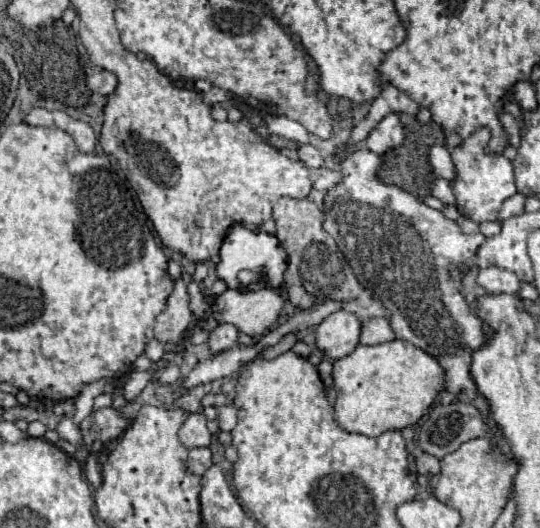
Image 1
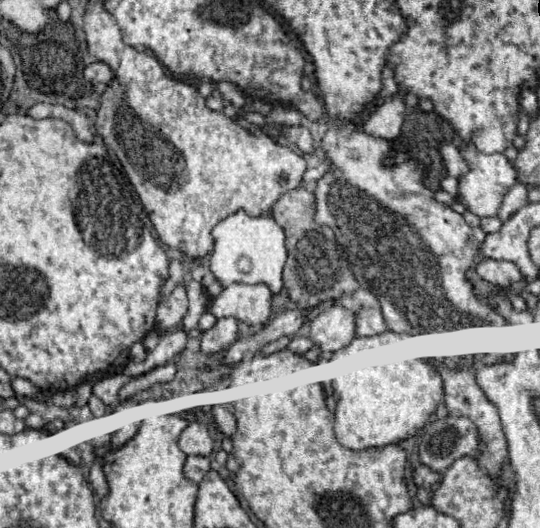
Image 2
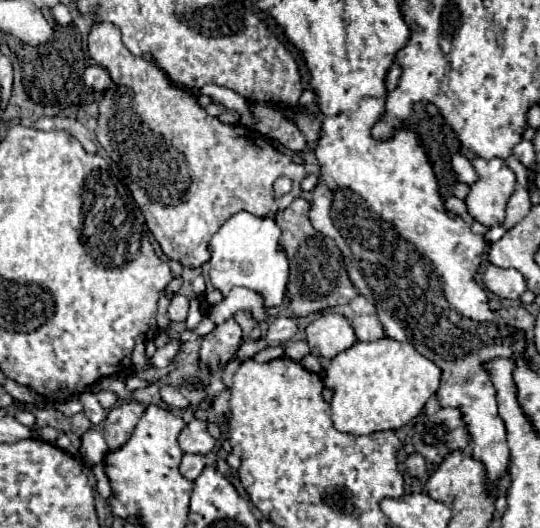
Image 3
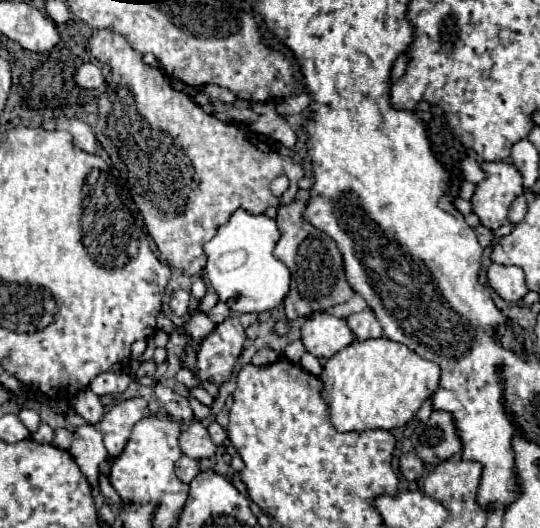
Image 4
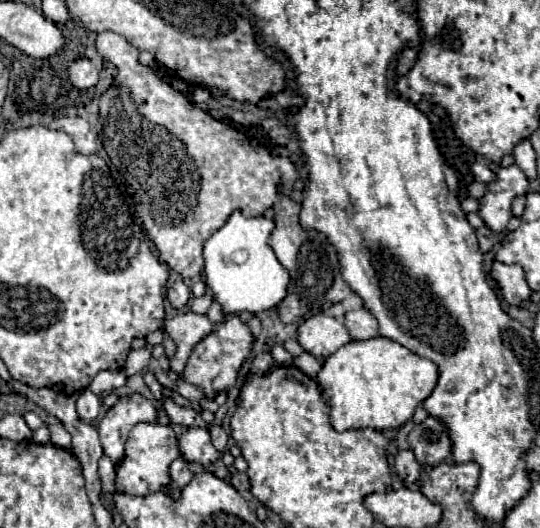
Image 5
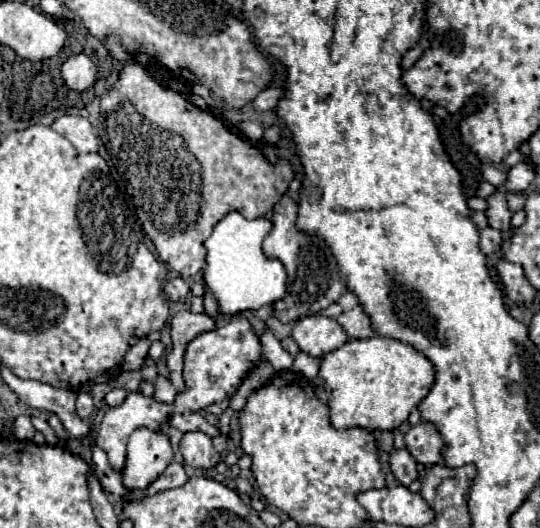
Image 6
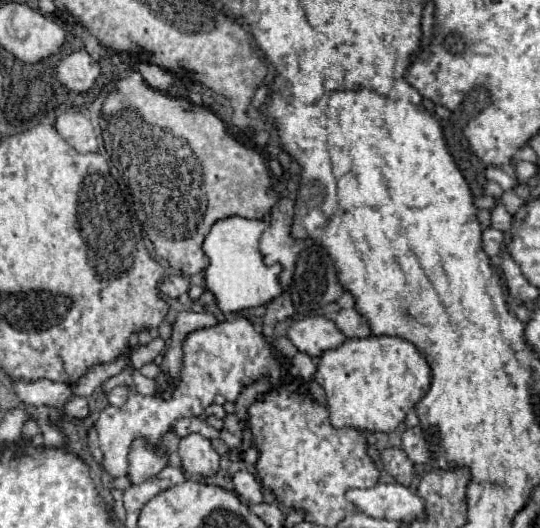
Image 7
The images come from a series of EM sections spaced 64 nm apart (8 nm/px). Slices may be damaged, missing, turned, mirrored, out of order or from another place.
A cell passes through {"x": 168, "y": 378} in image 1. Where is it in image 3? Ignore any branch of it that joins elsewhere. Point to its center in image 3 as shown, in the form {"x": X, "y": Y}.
{"x": 115, "y": 384}

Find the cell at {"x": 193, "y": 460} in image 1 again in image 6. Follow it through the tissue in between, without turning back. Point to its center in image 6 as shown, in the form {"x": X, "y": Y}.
{"x": 175, "y": 477}

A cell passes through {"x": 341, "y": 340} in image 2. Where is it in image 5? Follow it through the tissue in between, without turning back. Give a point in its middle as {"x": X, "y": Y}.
{"x": 322, "y": 335}

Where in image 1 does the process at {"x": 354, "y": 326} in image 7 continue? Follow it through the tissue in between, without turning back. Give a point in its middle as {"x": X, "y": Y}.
{"x": 379, "y": 330}

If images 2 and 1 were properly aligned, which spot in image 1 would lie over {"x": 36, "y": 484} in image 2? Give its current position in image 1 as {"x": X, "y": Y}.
{"x": 35, "y": 477}

